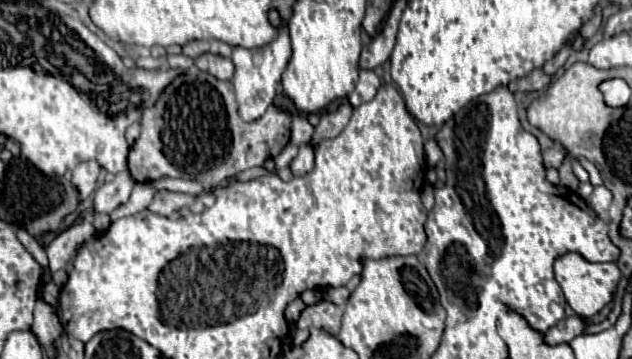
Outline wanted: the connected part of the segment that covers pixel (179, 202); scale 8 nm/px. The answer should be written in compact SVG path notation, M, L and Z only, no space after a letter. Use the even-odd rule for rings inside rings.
M157 191L155 197L153 197L153 201L151 201L151 205L149 205L149 211L169 217L169 215L173 215L175 211L179 211L181 207L191 205L195 199L197 199L197 195L173 193L173 191Z

